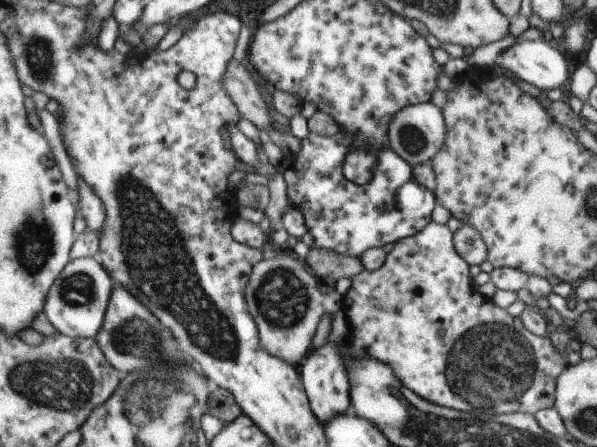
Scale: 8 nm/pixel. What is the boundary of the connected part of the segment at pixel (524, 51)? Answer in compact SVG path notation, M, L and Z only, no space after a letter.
M547 37L532 41L516 40L511 48L505 49L500 54L500 66L506 71L511 71L517 79L540 89L543 93L566 85L566 78L568 78L566 59L560 52L550 48L547 44Z

